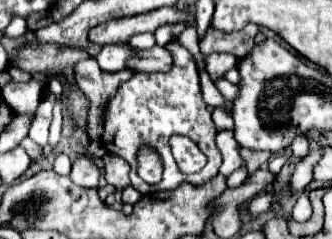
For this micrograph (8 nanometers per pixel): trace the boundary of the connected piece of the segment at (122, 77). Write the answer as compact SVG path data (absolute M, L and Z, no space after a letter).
M88 57L78 61L78 65L74 65L74 79L78 81L78 89L82 89L82 93L86 93L86 97L90 97L90 113L88 113L88 137L90 137L90 146L88 147L88 155L92 158L99 158L93 156L100 148L104 148L101 141L103 132L103 117L107 103L110 101L110 93L114 93L114 89L118 89L118 85L122 85L124 81L128 81L134 73L128 69L116 71L116 73L106 73L98 67L96 59Z

